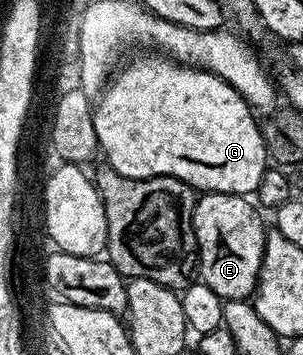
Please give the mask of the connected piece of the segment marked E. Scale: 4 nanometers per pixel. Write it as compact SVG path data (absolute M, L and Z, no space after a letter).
M206 192L195 201L194 235L198 241L196 270L200 281L223 300L241 302L249 299L258 289L268 233L261 213L263 211L249 197L241 194Z

